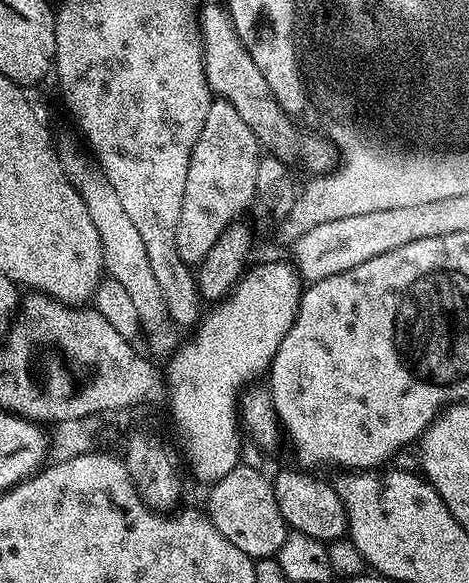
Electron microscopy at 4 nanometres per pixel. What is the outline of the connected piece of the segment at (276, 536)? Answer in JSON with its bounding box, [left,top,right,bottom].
[205,464,289,558]

